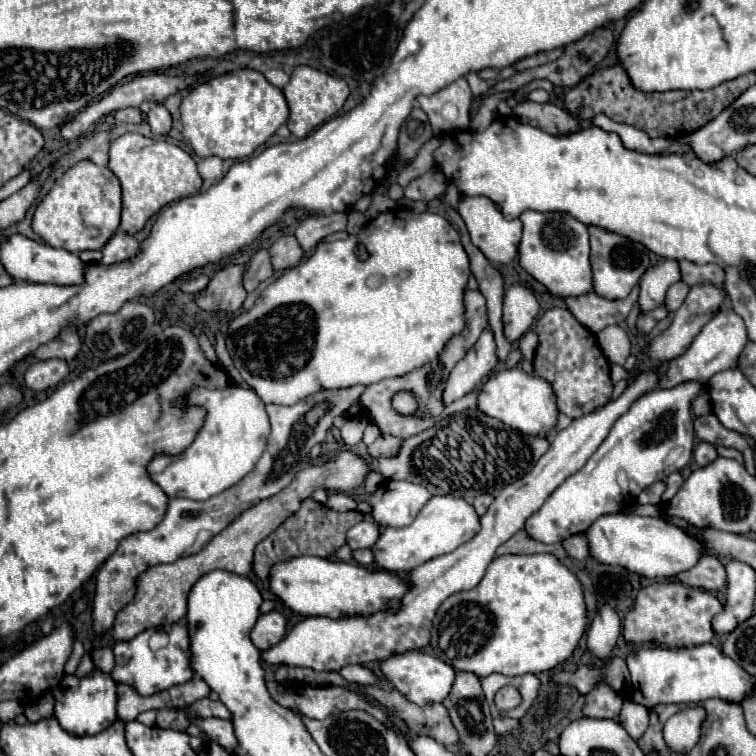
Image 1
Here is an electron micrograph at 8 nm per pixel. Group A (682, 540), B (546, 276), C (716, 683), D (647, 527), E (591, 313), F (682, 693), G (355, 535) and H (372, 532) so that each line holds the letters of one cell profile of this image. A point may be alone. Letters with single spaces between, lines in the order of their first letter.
A D
B
C F
E
G H

